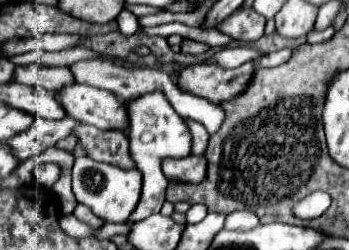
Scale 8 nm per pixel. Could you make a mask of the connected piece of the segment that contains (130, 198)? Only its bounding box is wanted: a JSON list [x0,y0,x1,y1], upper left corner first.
[73,155,143,223]

